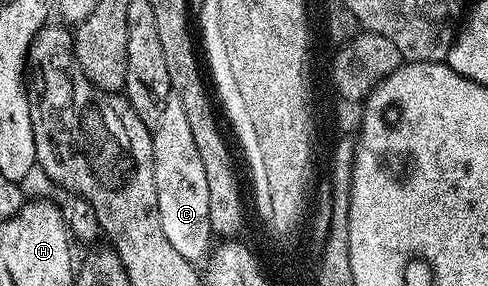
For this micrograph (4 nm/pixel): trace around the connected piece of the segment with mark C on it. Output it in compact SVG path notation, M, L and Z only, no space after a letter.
M173 94L165 102L161 122L153 125L151 141L161 230L165 230L165 238L169 238L173 250L177 250L181 258L192 262L202 261L213 248L209 222L209 182L205 182L205 166L201 163L201 154L197 154L181 98Z

